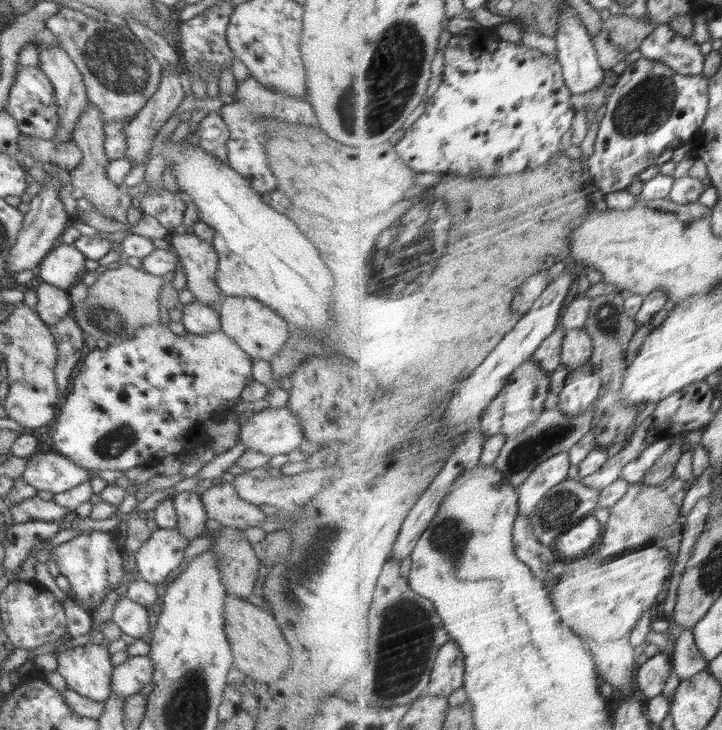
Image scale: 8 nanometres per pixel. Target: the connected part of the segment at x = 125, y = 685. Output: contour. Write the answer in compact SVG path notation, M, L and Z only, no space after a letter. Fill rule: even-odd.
M149 655L131 656L126 659L126 662L115 666L111 676L111 695L123 696L126 698L133 694L140 693L140 690L145 684L152 680L153 666Z

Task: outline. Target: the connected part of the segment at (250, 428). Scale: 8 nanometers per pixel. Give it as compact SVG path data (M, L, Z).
M286 405L251 414L239 426L238 442L246 445L246 451L258 451L271 457L288 455L305 441L300 422L290 410Z

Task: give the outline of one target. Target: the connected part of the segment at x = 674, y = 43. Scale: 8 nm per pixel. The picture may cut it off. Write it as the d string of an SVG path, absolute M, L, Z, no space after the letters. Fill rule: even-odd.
M662 24L642 43L644 57L668 63L674 70L685 75L704 72L706 56L690 36L680 36L671 25Z

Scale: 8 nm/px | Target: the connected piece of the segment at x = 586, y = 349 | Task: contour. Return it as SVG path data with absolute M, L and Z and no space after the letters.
M584 328L568 329L565 338L563 365L571 371L578 370L594 358L596 345L592 335Z

